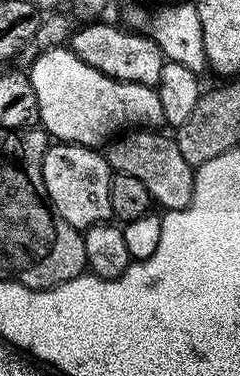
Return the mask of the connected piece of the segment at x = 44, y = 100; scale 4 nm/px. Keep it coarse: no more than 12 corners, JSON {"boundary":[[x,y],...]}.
{"boundary":[[69,48],[30,63],[42,129],[99,148],[164,125],[158,89],[115,82]]}

